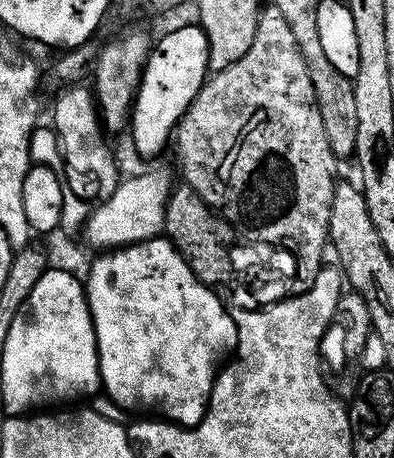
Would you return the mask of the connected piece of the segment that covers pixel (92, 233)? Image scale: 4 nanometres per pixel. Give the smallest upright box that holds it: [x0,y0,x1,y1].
[83,173,171,251]

